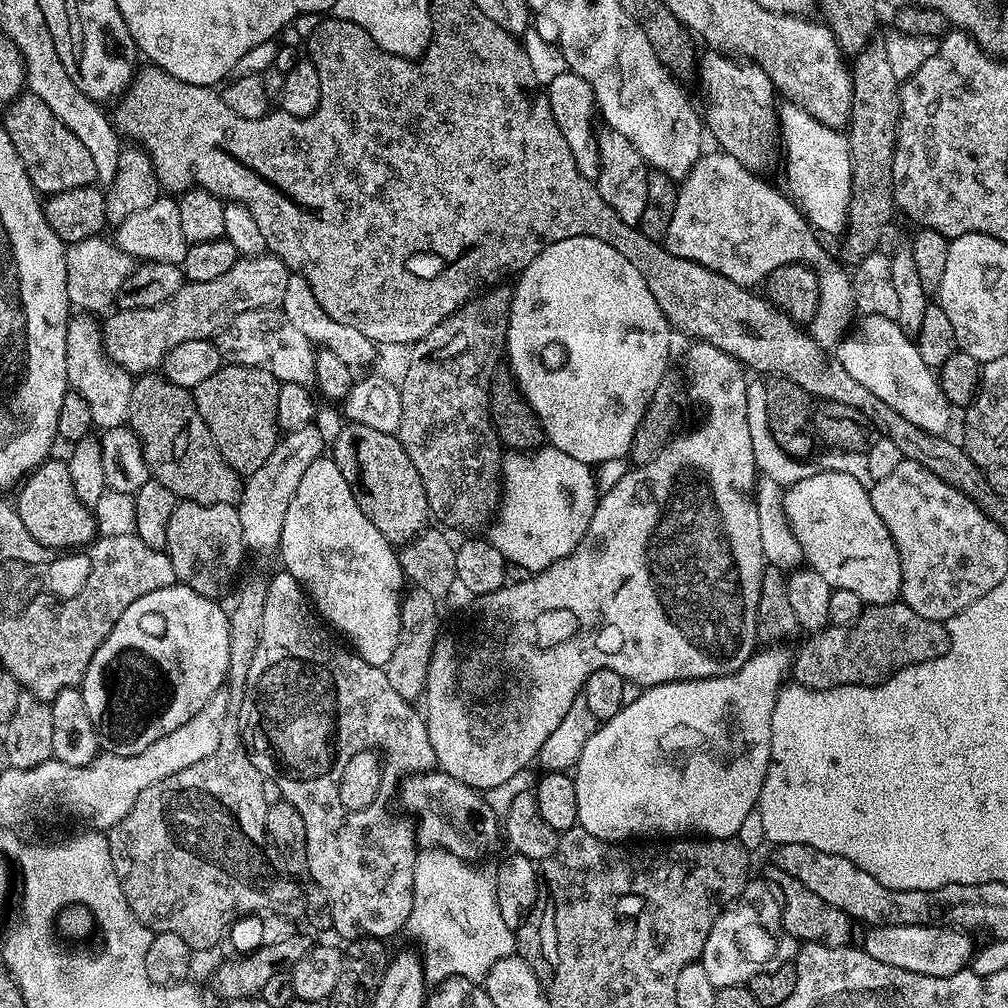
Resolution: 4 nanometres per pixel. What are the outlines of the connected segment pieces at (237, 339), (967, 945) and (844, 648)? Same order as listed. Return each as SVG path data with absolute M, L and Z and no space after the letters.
M279 307L246 310L231 321L231 328L232 332L221 331L214 340L221 357L227 363L265 368L274 374L276 380L285 384L308 386L315 381L314 345L306 338L306 334L302 334L302 330L294 327L294 322L290 322L290 318L286 318L286 314Z
M919 924L918 926L878 926L869 927L862 942L863 952L886 966L898 966L902 970L910 970L914 974L927 976L949 976L955 972L963 972L969 967L968 959L972 956L973 937L969 933L958 929L941 926L939 924Z
M903 602L891 604L874 604L865 607L860 617L853 624L825 626L819 632L811 633L808 641L795 653L790 669L795 683L807 688L837 688L843 684L881 684L892 673L921 664L927 660L936 660L948 650L948 629L939 620L922 618L922 614L914 614L910 606Z

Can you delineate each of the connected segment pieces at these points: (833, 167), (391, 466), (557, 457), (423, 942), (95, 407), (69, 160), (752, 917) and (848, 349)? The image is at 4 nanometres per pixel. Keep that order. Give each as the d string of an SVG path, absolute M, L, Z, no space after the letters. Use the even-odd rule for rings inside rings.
M787 102L781 103L778 108L778 136L782 141L782 148L784 144L784 184L787 195L790 197L793 204L799 208L800 213L804 215L805 221L817 233L825 234L824 232L841 233L846 226L848 219L848 205L852 203L852 159L848 154L848 138L843 131L826 126L822 122L818 122L810 114L806 114L806 110L802 110L797 104L789 104Z
M351 422L345 425L336 436L335 455L352 456L356 452L354 491L358 506L392 545L403 546L417 532L424 531L430 520L422 478L418 478L418 470L414 470L414 462L410 462L399 435Z
M541 446L535 450L526 452L518 452L515 450L509 451L502 460L502 491L500 494L500 506L494 519L491 521L490 527L487 529L486 538L496 547L498 554L504 556L504 559L508 561L509 565L516 567L517 564L518 567L525 568L525 570L528 571L525 573L528 574L535 574L542 570L546 570L554 562L566 558L575 550L578 546L578 542L583 538L586 532L586 526L590 522L590 518L596 509L598 491L596 492L596 480L592 477L592 472L594 472L593 465L587 464L586 462L578 462L578 458L570 458L570 454L566 454L562 450L558 450L551 446Z
M425 847L417 855L414 866L414 890L412 891L412 909L406 925L407 935L412 935L420 943L419 955L422 957L424 978L428 982L439 982L453 978L463 978L469 982L479 981L492 968L494 962L503 956L513 955L517 951L516 932L502 922L498 914L496 885L484 872L479 872L469 861L444 848Z
M76 315L69 319L66 330L66 374L69 389L86 398L90 418L97 429L121 427L128 419L128 403L134 383L133 373L117 366L104 353L101 325L95 324L91 315Z
M24 90L3 109L2 126L6 134L10 134L10 142L14 142L14 150L18 150L18 158L22 158L24 169L32 178L37 193L51 194L62 190L74 190L78 186L92 184L96 180L94 162L90 158L86 146L75 134L70 134L54 110L42 102L33 92Z
M749 883L731 906L725 907L710 926L698 963L706 970L716 988L735 984L747 985L755 976L769 971L781 963L781 933L778 928L778 901L767 883Z
M864 316L861 321L836 345L834 355L860 385L866 386L866 390L871 390L878 398L882 398L882 402L886 402L890 410L896 410L898 414L902 414L902 418L930 434L944 436L954 412L942 394L937 373L928 368L926 362L922 362L922 354L918 354L913 337L895 320L885 316Z

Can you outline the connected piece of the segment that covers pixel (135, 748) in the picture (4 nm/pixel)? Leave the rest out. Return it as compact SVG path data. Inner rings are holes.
M177 582L168 584L164 588L159 588L153 592L142 594L142 598L138 598L134 602L130 602L130 606L126 606L126 610L118 618L118 622L114 622L114 626L98 646L98 650L94 650L88 668L84 672L84 678L78 685L80 697L86 706L86 714L94 726L104 752L112 752L116 756L138 754L142 750L146 750L146 746L150 746L150 742L158 742L158 738L178 730L178 726L190 722L190 718L199 716L200 711L208 707L210 701L215 697L212 695L219 690L220 683L223 682L224 675L227 674L228 668L230 669L232 664L232 643L229 641L228 612L224 608L223 610L220 609L216 604L219 603L213 597L198 594L184 584Z

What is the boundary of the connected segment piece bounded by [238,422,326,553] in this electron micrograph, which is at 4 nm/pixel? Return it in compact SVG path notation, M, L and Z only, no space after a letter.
M311 422L287 433L277 443L270 458L266 458L266 462L262 462L262 466L258 466L258 470L254 470L254 474L247 477L238 497L238 507L244 547L249 553L275 553L279 549L286 506L290 506L290 498L294 498L294 490L298 490L298 482L302 482L302 474L306 474L306 466L310 466L310 462L314 462L326 452L324 440L315 426L316 424Z

